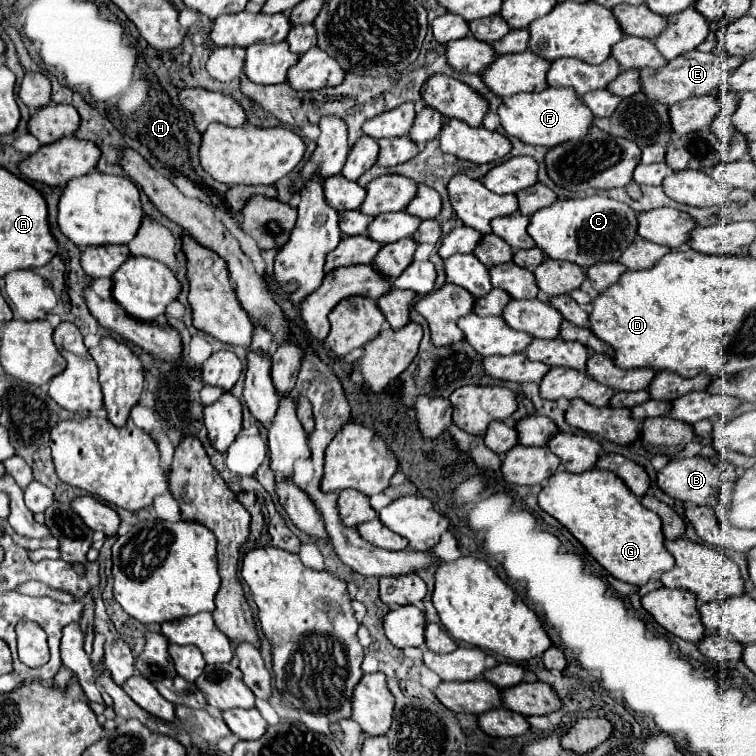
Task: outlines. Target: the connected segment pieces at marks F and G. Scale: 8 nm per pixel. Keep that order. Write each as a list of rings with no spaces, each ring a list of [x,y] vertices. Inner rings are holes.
[[[546,87],[540,93],[532,91],[504,97],[502,105],[498,107],[498,117],[506,135],[516,137],[528,145],[544,145],[548,149],[564,141],[582,139],[594,119],[592,111],[580,101],[576,91],[572,91],[570,87]]]
[[[590,469],[580,475],[556,471],[538,493],[538,505],[558,519],[610,575],[624,583],[642,587],[654,575],[674,567],[672,555],[664,549],[660,517],[642,507],[640,499],[610,471]]]

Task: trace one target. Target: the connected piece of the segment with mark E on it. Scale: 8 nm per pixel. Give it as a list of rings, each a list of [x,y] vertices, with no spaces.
[[[694,49],[694,51],[688,51],[688,53],[668,61],[660,69],[650,69],[650,67],[640,69],[640,85],[648,99],[652,99],[656,103],[664,103],[664,105],[674,105],[688,97],[710,95],[720,85],[720,73],[722,73],[720,63],[722,61],[718,55],[702,53],[702,51]]]

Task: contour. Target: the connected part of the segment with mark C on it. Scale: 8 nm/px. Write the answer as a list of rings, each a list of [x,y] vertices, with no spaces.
[[[592,195],[584,199],[556,201],[550,207],[536,211],[530,217],[526,231],[546,257],[578,263],[582,269],[586,269],[594,263],[616,261],[622,251],[636,241],[636,227],[636,213],[628,205],[602,195]]]

